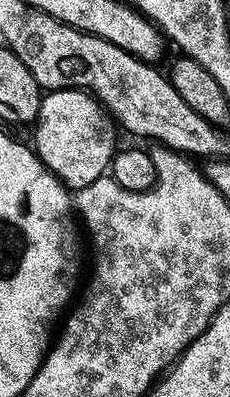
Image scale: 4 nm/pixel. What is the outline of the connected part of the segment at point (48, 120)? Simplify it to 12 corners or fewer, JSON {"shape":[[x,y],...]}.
{"shape":[[43,93],[34,153],[71,191],[109,171],[116,126],[93,94]]}

